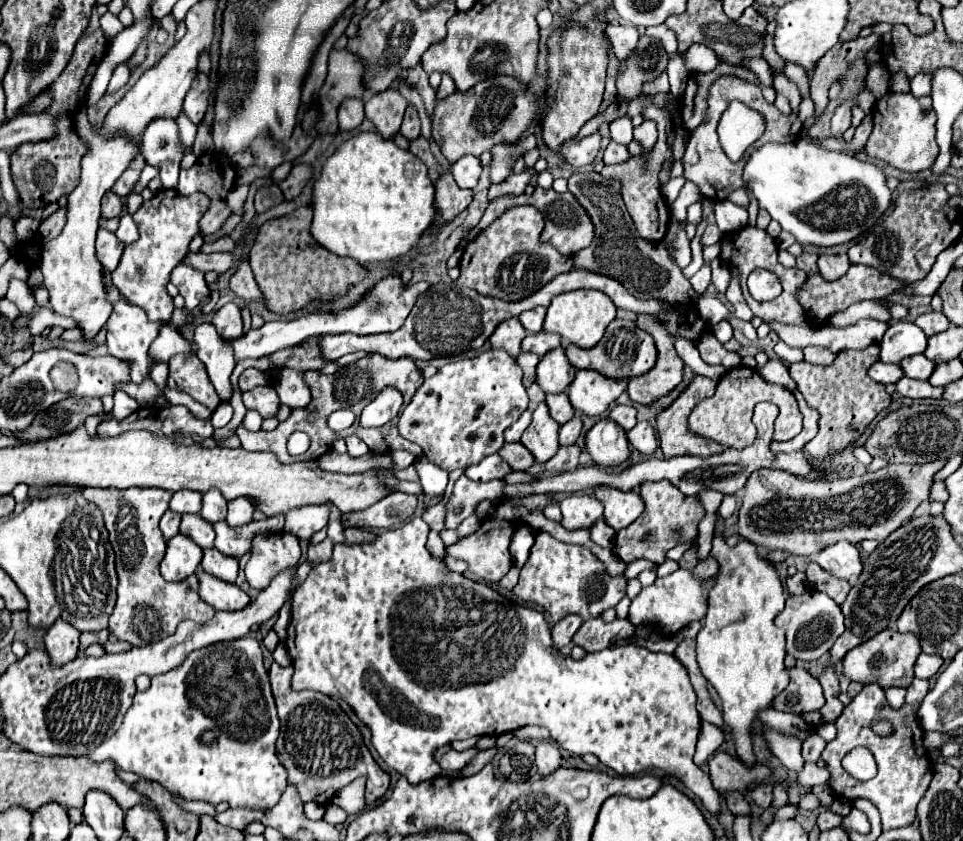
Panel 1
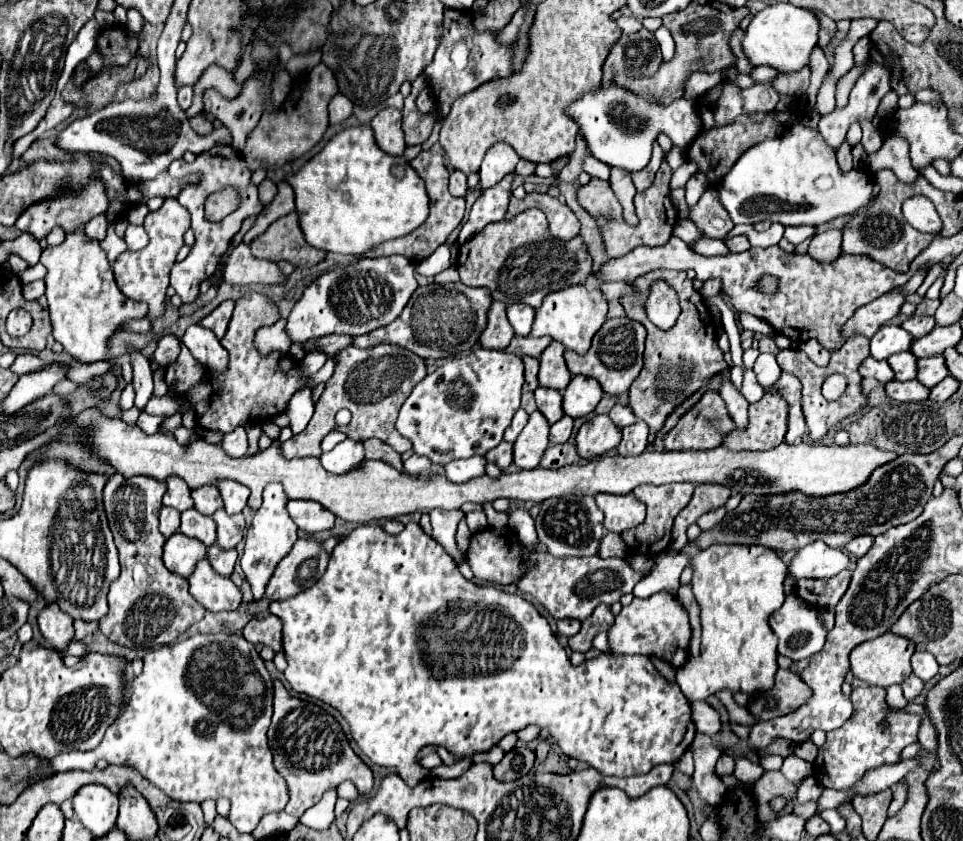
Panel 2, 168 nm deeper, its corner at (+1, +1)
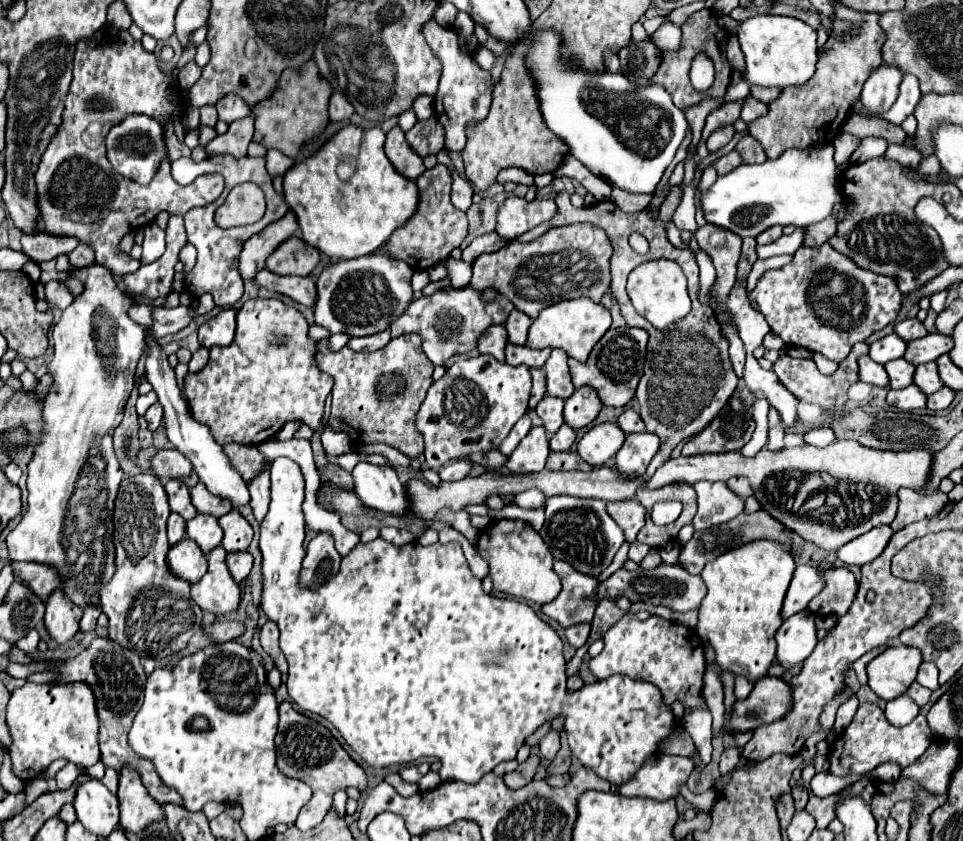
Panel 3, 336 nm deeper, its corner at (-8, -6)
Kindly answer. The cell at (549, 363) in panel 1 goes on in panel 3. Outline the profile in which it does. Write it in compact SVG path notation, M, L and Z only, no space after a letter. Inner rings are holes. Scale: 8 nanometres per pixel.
M559 349L551 351L551 357L547 359L547 363L543 367L547 373L547 395L567 399L575 391L575 387L571 383L567 359L569 357L565 351L559 351Z

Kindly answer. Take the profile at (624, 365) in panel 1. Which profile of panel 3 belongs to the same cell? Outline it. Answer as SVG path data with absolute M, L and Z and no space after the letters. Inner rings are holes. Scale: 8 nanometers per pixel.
M619 327L619 329L609 329L593 347L589 359L585 363L579 363L575 359L569 359L569 371L575 389L583 385L591 385L603 405L609 407L625 407L631 397L635 395L637 383L643 375L643 363L645 363L645 347L647 347L647 331L637 329L637 327Z

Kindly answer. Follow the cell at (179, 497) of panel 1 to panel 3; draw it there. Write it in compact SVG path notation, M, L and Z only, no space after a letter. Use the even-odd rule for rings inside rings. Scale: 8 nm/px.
M179 479L167 481L165 491L167 491L167 497L169 497L171 511L179 513L185 521L189 521L197 515L193 503L191 503L191 497L189 497L189 487L183 481L179 481Z

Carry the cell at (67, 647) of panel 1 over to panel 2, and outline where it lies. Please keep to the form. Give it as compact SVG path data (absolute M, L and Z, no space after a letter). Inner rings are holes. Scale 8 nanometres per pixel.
M50 604L40 612L38 626L44 634L44 640L56 652L64 652L68 644L74 640L74 620L68 614L64 614L58 608L58 604Z

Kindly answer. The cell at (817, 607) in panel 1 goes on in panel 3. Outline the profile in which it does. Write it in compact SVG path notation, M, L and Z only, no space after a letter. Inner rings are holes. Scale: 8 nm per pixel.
M801 611L779 627L777 635L777 661L783 667L801 665L817 645L815 617L809 611Z

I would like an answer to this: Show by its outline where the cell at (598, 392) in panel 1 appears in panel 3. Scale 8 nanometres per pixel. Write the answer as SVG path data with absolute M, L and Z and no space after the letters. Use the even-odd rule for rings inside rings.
M593 387L575 389L575 393L565 401L565 423L573 429L583 429L595 421L601 407L601 399Z

